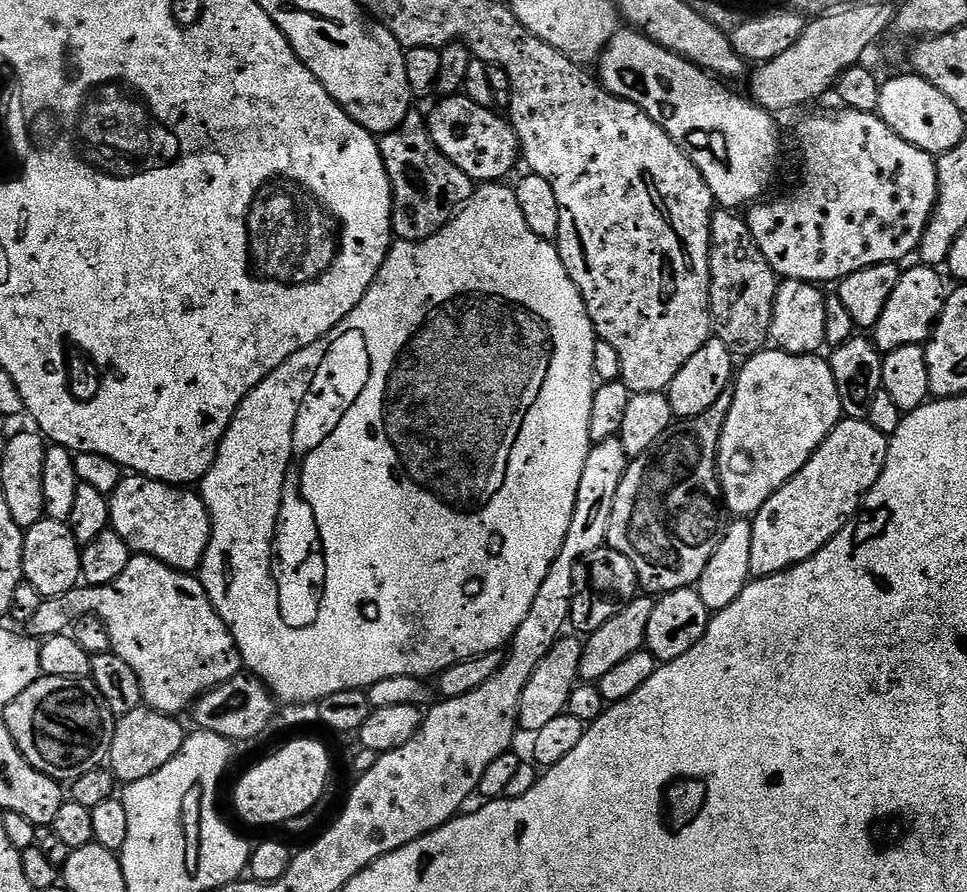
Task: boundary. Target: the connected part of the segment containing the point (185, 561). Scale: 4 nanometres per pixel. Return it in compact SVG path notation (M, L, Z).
M128 474L112 491L108 508L111 531L119 534L133 553L154 558L178 572L192 574L199 569L210 531L208 511L199 491Z

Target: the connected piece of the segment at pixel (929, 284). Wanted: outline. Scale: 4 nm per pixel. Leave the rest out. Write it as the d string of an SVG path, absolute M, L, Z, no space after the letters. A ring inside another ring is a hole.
M905 267L901 271L898 286L894 286L894 294L890 294L890 302L886 302L886 310L882 310L882 318L878 318L876 323L874 343L881 353L887 354L902 346L927 345L932 338L932 330L944 309L945 277L943 275L940 277L935 267L915 267Z

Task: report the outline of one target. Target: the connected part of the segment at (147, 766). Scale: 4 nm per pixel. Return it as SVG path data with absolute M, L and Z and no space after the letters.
M141 706L115 721L114 738L110 742L106 764L121 785L150 778L150 774L162 770L162 766L166 766L166 762L182 750L186 729L176 720L179 719L175 715Z

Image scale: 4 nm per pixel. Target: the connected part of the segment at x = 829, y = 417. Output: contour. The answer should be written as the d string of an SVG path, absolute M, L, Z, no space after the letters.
M765 350L749 356L739 365L731 389L732 405L720 435L720 491L727 511L736 518L751 518L758 509L818 450L818 446L842 419L838 386L834 386L832 365L823 355L795 356L779 350Z

